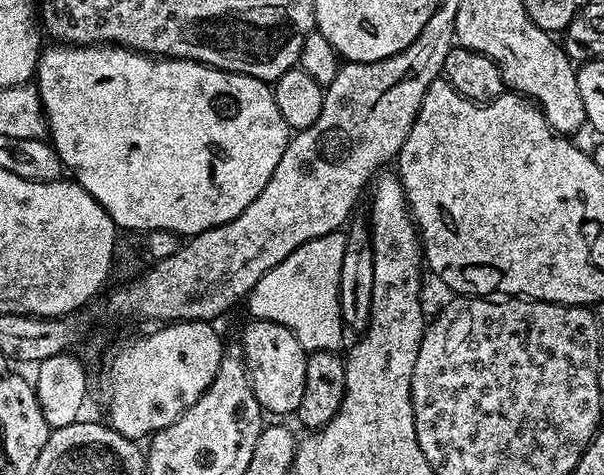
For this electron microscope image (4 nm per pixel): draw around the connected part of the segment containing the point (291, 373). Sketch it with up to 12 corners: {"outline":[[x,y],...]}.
{"outline":[[251,320],[241,345],[268,415],[294,415],[308,351],[281,324]]}

